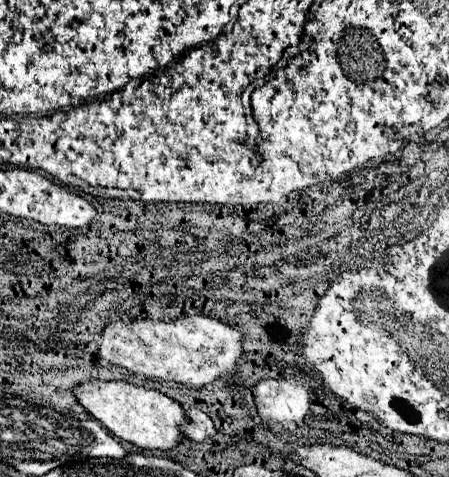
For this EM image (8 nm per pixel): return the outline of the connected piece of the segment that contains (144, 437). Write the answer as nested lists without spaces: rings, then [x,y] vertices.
[[[88,381],[78,385],[74,389],[74,395],[94,419],[98,419],[104,427],[108,427],[108,431],[114,437],[134,443],[140,449],[172,451],[186,439],[182,427],[190,419],[186,417],[180,403],[176,403],[174,399],[170,399],[160,391],[136,387],[124,381]]]

